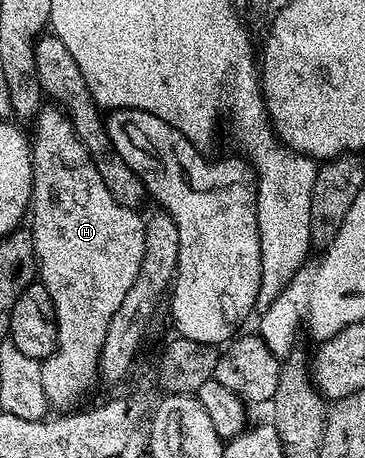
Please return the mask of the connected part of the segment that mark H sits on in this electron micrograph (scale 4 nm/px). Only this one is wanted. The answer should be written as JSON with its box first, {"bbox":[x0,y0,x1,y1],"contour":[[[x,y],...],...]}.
{"bbox":[30,106,145,409],"contour":[[[45,106],[34,117],[36,123],[36,139],[31,140],[32,149],[32,198],[30,200],[30,223],[32,219],[32,227],[30,226],[30,234],[32,236],[32,244],[38,256],[38,279],[43,283],[46,293],[50,295],[52,308],[56,314],[56,348],[49,359],[41,362],[41,383],[42,389],[45,390],[47,402],[56,409],[68,409],[73,406],[72,403],[79,395],[84,394],[90,387],[92,382],[98,379],[98,364],[100,361],[100,350],[104,344],[106,337],[106,329],[110,325],[110,321],[114,317],[114,313],[118,309],[118,305],[122,305],[122,297],[126,297],[126,293],[130,289],[130,285],[134,285],[134,277],[138,275],[138,269],[142,263],[142,249],[144,248],[144,225],[145,220],[136,216],[137,212],[131,207],[124,207],[118,201],[114,201],[114,197],[110,193],[110,189],[106,189],[106,181],[102,181],[102,177],[96,168],[96,162],[90,157],[90,153],[85,149],[84,142],[76,136],[74,129],[70,125],[67,115],[55,106]]]}

